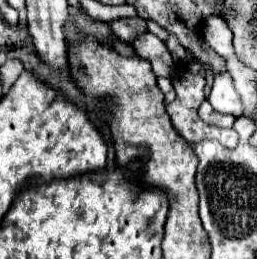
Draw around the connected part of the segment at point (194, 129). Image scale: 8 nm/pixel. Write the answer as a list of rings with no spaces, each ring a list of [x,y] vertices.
[[[177,65],[171,73],[171,83],[173,83],[173,89],[177,91],[177,99],[167,105],[167,113],[173,121],[173,127],[179,131],[179,135],[189,143],[197,143],[197,141],[203,141],[203,139],[217,139],[225,147],[233,149],[237,145],[237,131],[235,129],[221,129],[221,127],[215,127],[215,125],[207,125],[199,117],[199,105],[205,101],[205,93],[203,93],[205,77],[201,73],[189,73],[185,65]]]

